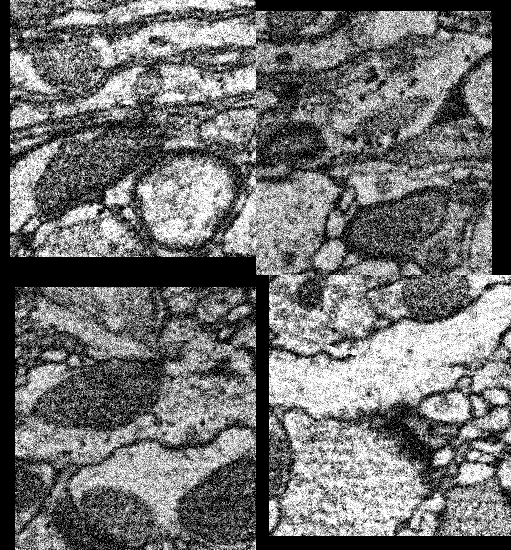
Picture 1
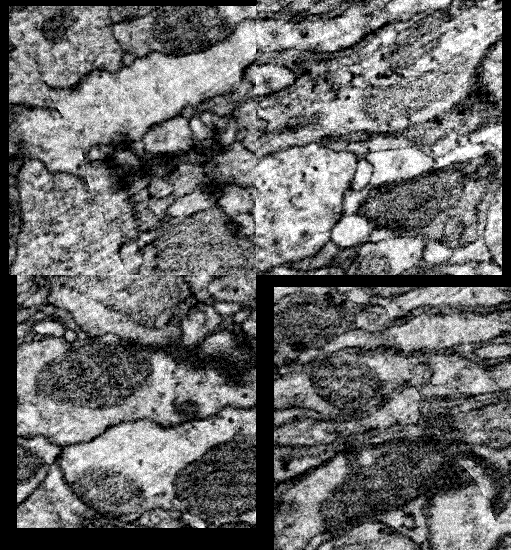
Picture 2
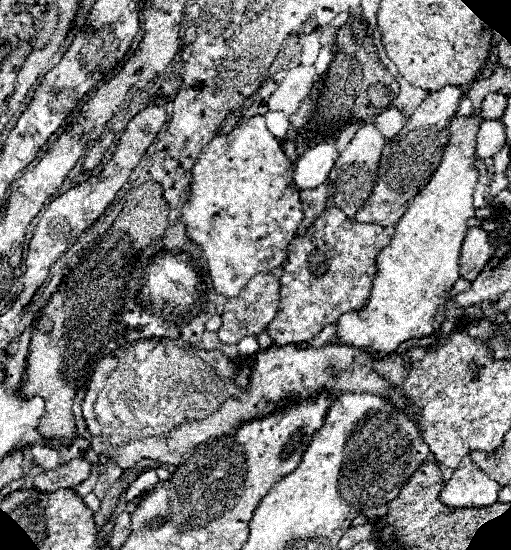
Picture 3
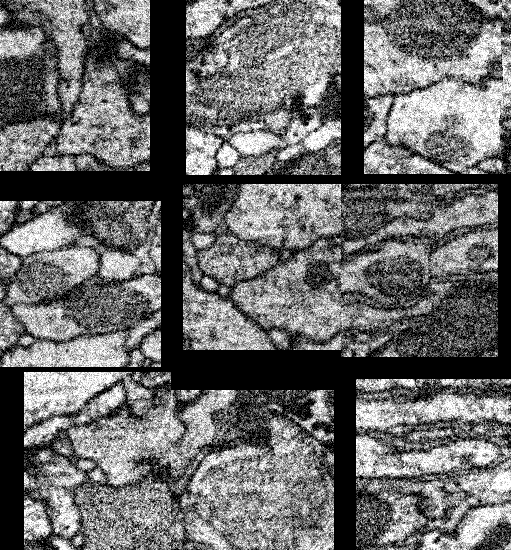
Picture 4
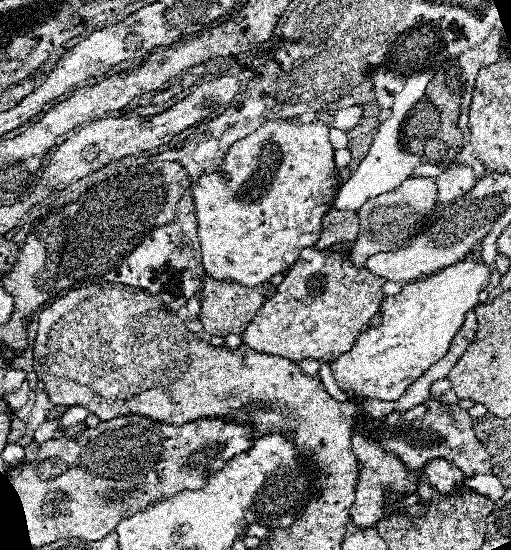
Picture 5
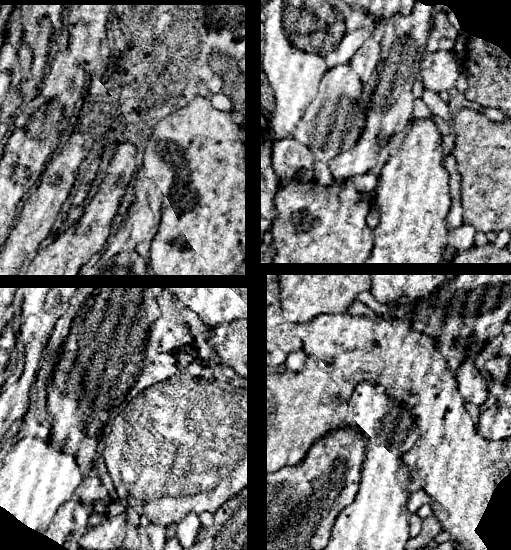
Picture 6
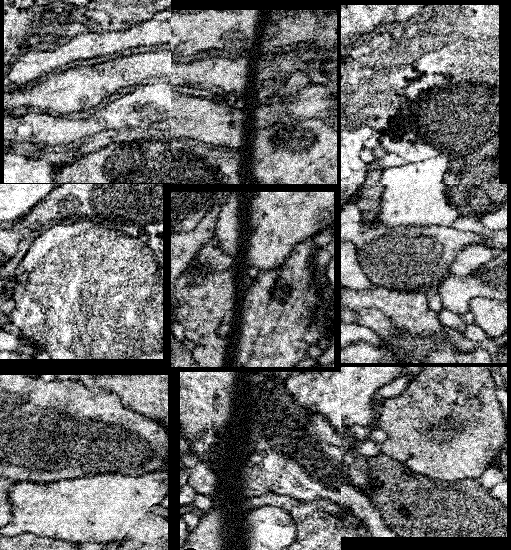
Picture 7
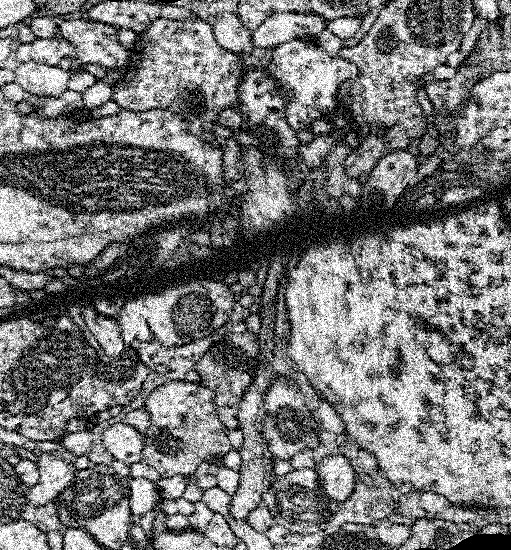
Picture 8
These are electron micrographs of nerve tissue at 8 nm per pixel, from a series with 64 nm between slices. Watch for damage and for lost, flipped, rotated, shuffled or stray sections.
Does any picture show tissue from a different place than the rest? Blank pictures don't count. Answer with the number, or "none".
8

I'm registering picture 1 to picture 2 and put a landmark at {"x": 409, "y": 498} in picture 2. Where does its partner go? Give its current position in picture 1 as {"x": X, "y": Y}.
{"x": 127, "y": 177}

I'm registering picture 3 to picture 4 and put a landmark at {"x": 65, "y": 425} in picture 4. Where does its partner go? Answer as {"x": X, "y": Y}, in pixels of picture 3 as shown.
{"x": 461, "y": 295}

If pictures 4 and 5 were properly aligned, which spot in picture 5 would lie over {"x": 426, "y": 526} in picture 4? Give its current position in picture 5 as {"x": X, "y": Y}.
{"x": 200, "y": 180}

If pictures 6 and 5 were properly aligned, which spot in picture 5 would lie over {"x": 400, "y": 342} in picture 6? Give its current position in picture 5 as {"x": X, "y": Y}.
{"x": 328, "y": 425}

